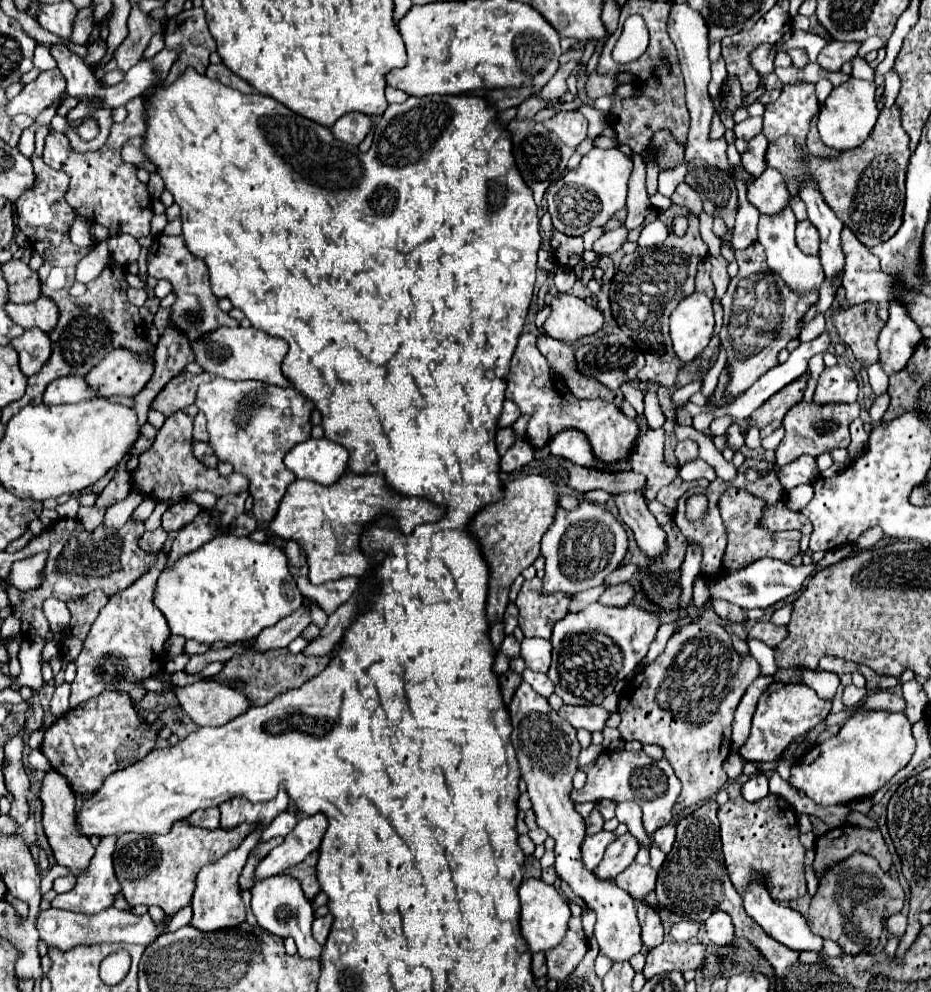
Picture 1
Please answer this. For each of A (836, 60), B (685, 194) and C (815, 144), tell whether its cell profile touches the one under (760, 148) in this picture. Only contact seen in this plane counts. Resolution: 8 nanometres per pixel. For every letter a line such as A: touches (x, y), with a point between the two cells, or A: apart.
A: apart
B: apart
C: apart

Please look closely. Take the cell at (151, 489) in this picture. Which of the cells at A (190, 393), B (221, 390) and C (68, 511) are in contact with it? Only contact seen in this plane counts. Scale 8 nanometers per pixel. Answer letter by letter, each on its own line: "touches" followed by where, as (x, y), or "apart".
A: touches (175, 411)
B: touches (245, 476)
C: apart

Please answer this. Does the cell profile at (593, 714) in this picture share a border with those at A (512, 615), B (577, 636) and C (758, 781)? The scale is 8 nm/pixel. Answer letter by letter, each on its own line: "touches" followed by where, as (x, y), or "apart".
A: apart
B: touches (582, 705)
C: apart

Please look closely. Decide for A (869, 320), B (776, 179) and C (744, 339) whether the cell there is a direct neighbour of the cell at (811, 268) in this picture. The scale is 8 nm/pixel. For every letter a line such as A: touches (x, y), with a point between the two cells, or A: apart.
A: apart
B: touches (775, 213)
C: touches (780, 275)

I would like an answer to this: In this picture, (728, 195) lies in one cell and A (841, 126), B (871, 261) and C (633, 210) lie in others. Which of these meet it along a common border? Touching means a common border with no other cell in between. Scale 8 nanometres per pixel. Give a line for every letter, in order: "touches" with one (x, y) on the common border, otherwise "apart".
A: apart
B: apart
C: apart

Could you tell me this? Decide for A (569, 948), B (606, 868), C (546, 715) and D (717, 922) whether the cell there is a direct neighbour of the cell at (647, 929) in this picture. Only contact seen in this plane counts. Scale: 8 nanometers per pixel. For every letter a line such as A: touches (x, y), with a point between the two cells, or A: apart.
A: apart
B: apart
C: touches (639, 924)
D: apart

